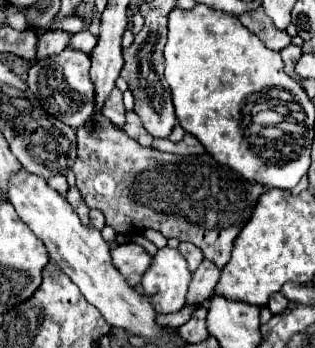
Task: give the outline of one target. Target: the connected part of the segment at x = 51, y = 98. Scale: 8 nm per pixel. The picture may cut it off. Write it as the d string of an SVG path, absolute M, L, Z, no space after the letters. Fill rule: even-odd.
M63 49L59 55L49 57L45 61L49 63L33 63L33 67L29 69L29 79L27 79L29 89L35 91L43 109L47 109L49 115L55 115L59 121L63 121L73 129L83 127L89 115L93 113L95 105L93 83L89 79L89 67L91 67L89 55L73 49Z

